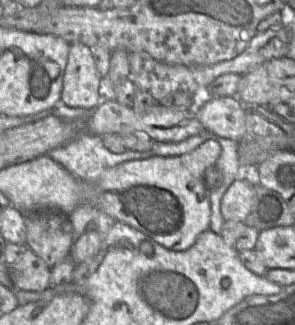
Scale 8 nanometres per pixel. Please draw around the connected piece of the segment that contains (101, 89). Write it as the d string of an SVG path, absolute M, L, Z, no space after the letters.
M71 42L63 78L61 104L69 107L95 109L103 98L111 98L105 88L107 77L101 78L91 48Z

